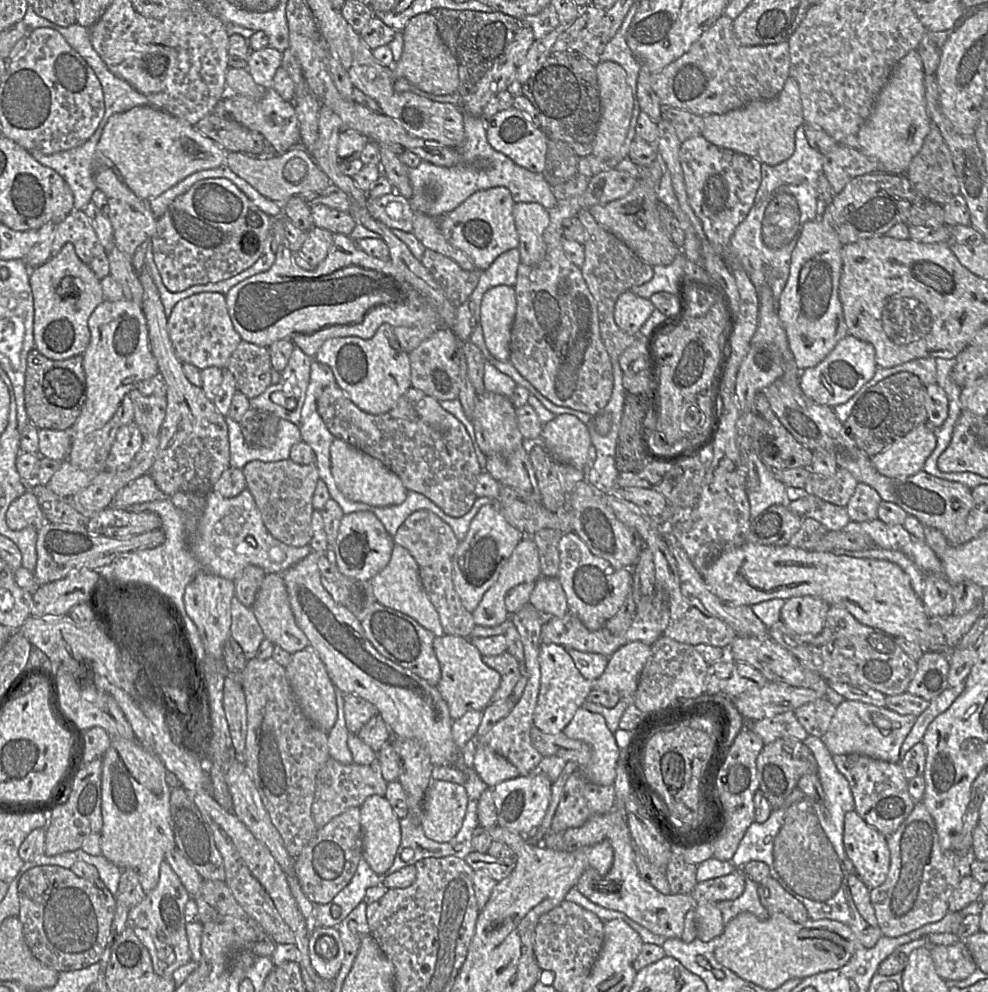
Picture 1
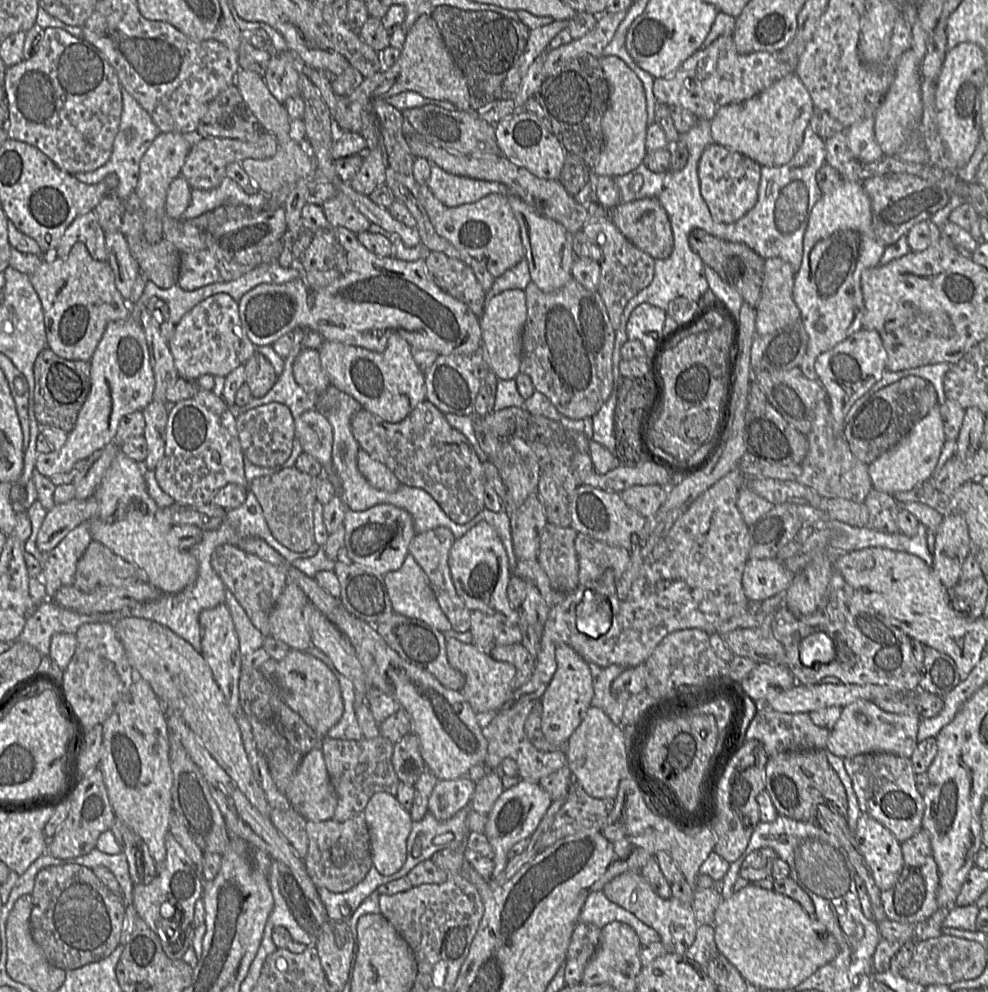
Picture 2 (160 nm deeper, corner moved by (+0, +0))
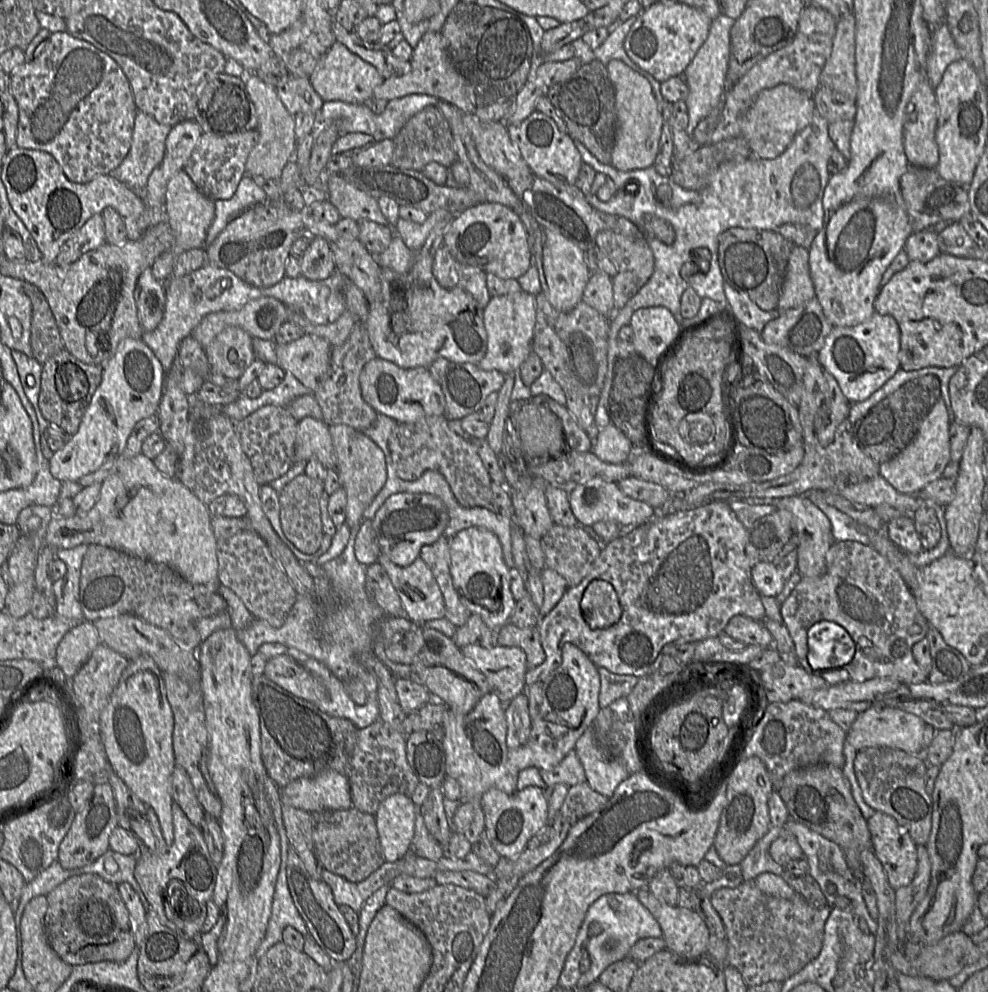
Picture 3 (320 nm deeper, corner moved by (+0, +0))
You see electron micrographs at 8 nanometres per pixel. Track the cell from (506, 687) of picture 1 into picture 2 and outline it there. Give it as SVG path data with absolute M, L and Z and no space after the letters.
M521 643L492 645L488 652L493 659L507 662L515 667L516 673L512 681L513 691L521 687L531 677L536 659L530 655Z

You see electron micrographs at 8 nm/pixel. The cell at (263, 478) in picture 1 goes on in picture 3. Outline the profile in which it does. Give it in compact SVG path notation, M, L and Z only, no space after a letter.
M305 474L296 476L280 492L278 496L280 523L286 538L301 552L313 554L321 546L324 532L321 521L320 497L323 483Z

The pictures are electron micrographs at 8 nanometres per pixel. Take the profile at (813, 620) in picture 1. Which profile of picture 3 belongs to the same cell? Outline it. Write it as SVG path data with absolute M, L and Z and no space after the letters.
M803 495L777 499L777 508L788 510L793 516L793 530L798 536L797 571L802 577L823 576L826 573L826 554L834 543L830 520L823 511Z

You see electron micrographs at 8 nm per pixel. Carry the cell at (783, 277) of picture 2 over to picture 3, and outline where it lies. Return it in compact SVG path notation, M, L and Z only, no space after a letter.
M794 246L789 255L776 310L778 313L785 312L813 297L815 297L815 288L810 276L809 249Z

